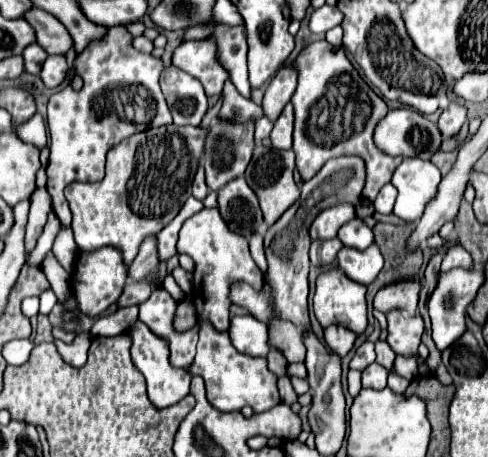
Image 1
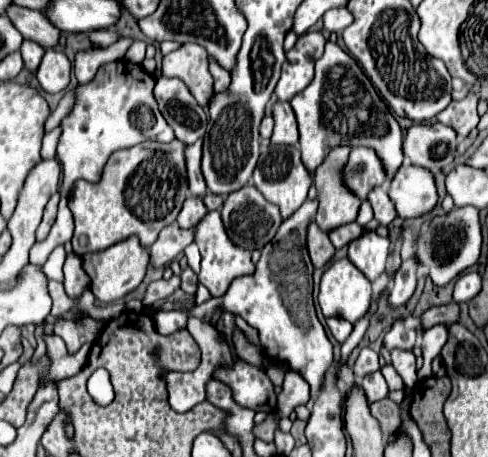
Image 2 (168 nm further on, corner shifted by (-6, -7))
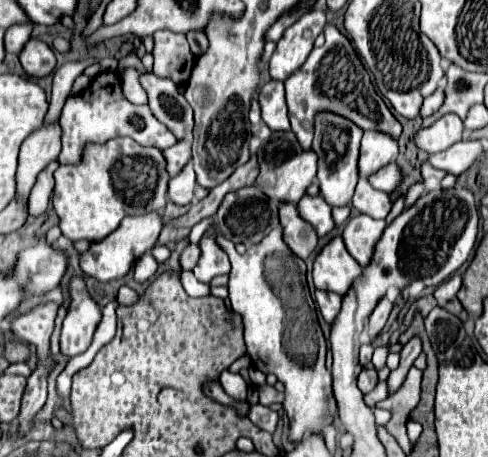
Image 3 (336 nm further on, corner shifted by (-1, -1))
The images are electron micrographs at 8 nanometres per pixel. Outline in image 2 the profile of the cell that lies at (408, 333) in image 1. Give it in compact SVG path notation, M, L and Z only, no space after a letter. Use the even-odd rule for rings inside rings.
M408 350L408 352L392 352L392 364L394 364L394 370L400 374L400 378L404 380L404 384L408 388L412 388L418 378L416 378L416 358L414 354Z

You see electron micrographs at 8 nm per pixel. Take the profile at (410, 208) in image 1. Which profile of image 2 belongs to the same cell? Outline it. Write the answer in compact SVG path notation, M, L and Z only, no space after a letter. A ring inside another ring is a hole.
M402 164L388 186L388 196L400 218L410 220L430 212L436 206L438 194L432 172L412 164Z

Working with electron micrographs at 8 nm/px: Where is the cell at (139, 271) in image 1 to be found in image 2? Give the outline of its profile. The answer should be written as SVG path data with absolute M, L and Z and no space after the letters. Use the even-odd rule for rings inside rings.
M176 222L166 226L160 232L158 240L150 246L150 262L154 266L166 266L174 258L178 258L180 252L184 252L184 248L194 242L194 232L196 232L196 226L188 230L182 230Z

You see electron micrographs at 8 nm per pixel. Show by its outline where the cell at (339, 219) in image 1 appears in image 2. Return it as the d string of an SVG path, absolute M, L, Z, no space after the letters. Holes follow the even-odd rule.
M336 146L330 150L326 160L314 172L314 184L318 188L318 212L316 222L324 232L338 228L338 224L354 222L362 200L344 184L344 166L352 146Z

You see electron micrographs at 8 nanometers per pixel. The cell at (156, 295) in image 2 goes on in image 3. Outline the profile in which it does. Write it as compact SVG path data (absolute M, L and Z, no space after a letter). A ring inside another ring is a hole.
M189 244L181 256L179 256L179 264L181 264L181 270L193 270L193 266L197 264L199 260L199 246L197 244Z

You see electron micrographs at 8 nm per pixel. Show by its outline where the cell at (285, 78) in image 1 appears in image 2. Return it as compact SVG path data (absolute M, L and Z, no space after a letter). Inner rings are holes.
M306 32L296 40L282 66L282 76L276 86L278 100L290 102L310 84L310 80L314 78L314 62L322 56L324 44L326 40L322 32Z

